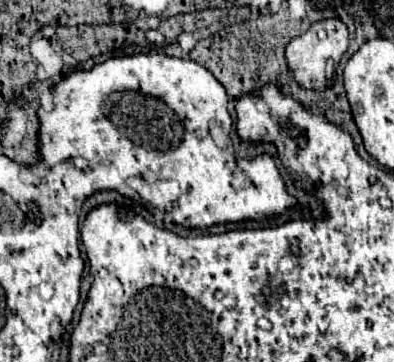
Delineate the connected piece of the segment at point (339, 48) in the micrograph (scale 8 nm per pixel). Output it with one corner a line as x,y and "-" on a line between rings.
321,19
313,23
301,37
291,39
285,49
285,59
295,75
295,81
301,83
305,89
325,89
329,83
325,75
327,61
331,59
337,65
343,53
347,51
347,43
349,43
349,31
345,23
339,19

